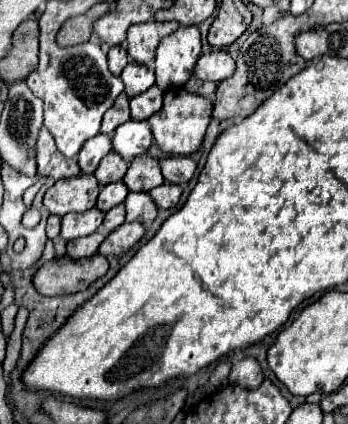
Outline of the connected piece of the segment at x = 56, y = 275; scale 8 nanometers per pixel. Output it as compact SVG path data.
M92 255L78 261L70 257L56 257L38 269L34 285L40 293L48 297L70 295L90 287L96 279L106 275L106 271L108 261L100 255Z

